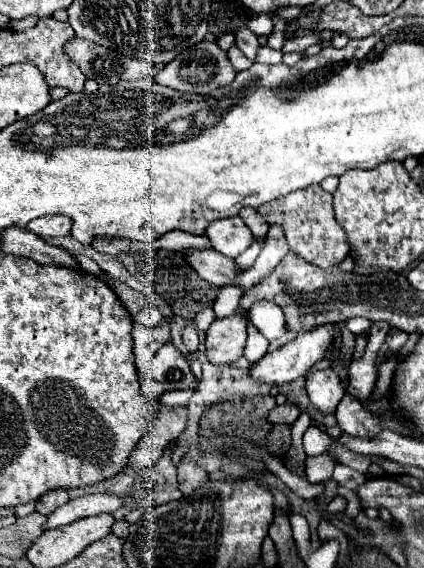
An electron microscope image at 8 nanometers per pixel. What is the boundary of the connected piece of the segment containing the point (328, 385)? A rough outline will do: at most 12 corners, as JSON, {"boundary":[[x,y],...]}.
{"boundary":[[332,368],[308,372],[310,400],[332,414],[346,392]]}

